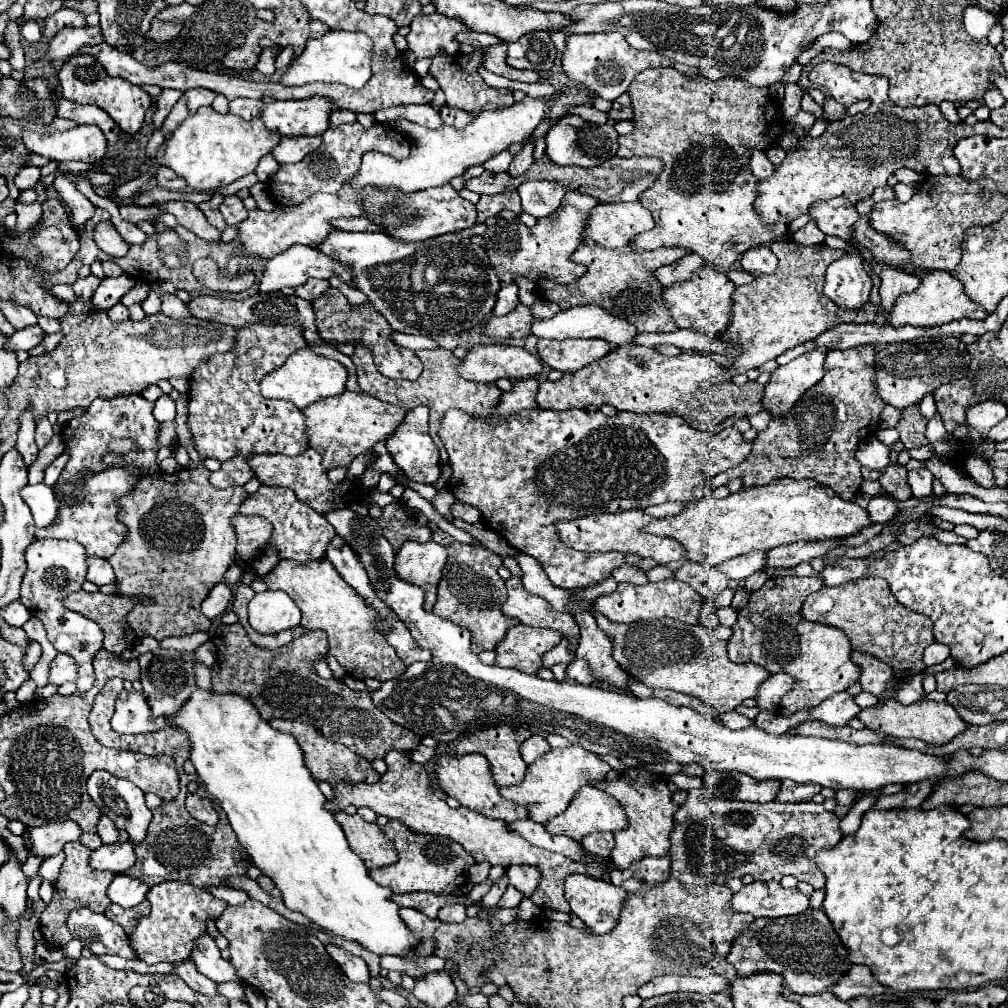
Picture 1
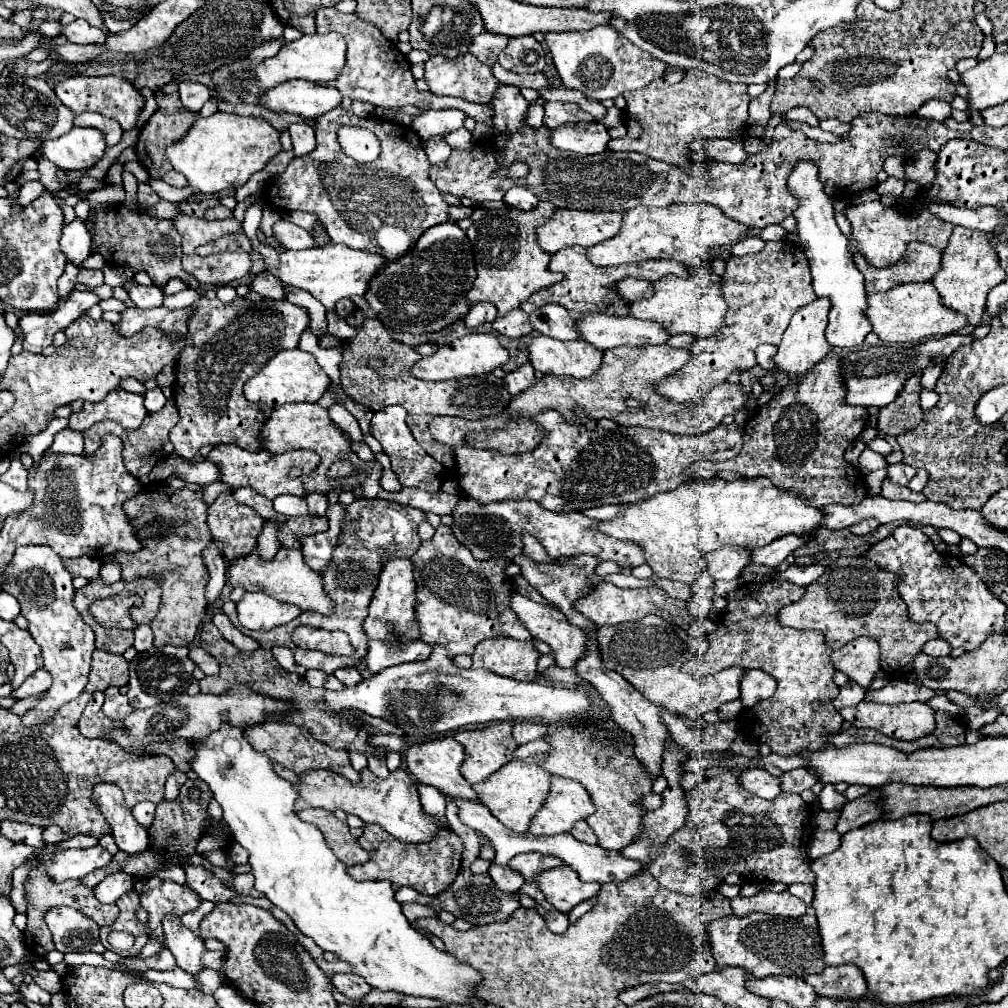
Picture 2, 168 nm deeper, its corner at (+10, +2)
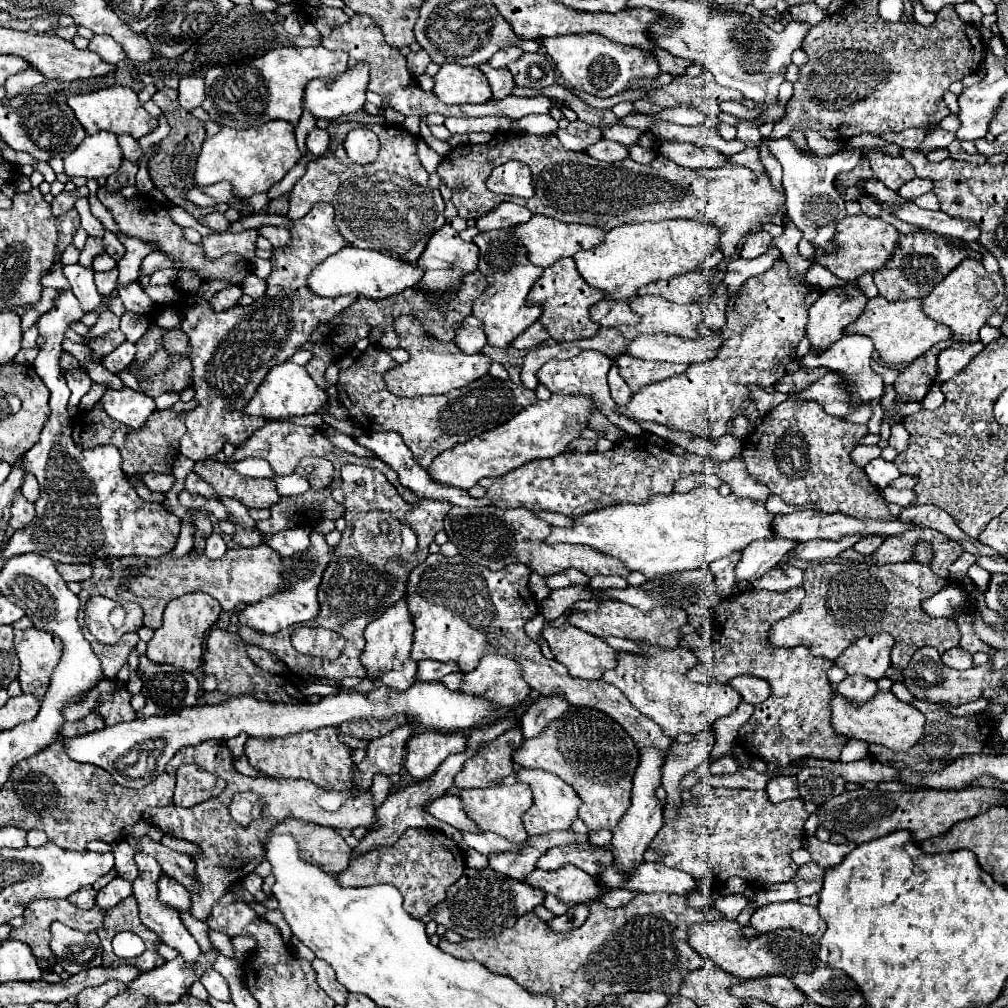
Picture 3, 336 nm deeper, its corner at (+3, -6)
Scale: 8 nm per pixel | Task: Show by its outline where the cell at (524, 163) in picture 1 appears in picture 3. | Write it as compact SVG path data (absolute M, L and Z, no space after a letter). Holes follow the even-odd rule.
M481 63L479 69L489 79L489 85L493 87L493 97L495 99L503 99L503 97L511 95L511 89L515 87L515 83L513 83L513 77L511 77L511 73L509 73L507 67L503 67L503 69L491 69L491 65Z

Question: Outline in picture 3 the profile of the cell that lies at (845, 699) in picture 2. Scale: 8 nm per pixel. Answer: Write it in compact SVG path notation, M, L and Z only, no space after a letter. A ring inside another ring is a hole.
M847 675L847 677L837 685L837 691L839 691L845 699L849 699L849 701L853 701L853 703L865 703L865 701L869 701L869 699L877 693L877 683L871 681L869 677L863 677L863 675L855 675L855 677Z

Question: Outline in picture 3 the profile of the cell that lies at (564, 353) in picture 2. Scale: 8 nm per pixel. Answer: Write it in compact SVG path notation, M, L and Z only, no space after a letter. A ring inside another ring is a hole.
M581 351L577 357L567 359L567 361L549 361L547 365L543 365L537 371L537 379L541 385L545 385L551 393L559 393L559 395L585 395L591 397L595 401L595 405L603 411L603 415L611 421L615 426L625 431L629 436L642 438L645 431L634 421L623 417L617 413L617 405L611 395L609 395L609 383L607 383L607 373L611 369L613 361L599 353L599 351Z

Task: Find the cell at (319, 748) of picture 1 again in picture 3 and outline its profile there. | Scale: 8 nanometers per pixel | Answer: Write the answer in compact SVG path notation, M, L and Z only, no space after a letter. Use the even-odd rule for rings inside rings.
M323 727L307 733L295 733L295 737L275 737L275 739L249 739L245 745L245 755L249 765L267 777L285 779L307 779L323 789L347 791L351 789L351 773L355 763L349 757L349 747L337 739L337 729Z

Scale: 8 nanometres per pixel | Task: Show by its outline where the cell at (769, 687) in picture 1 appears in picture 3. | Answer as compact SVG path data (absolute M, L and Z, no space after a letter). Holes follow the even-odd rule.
M739 675L739 677L733 677L729 681L729 685L743 697L743 701L747 701L751 705L763 703L769 697L769 685L767 685L767 681L763 681L759 677Z

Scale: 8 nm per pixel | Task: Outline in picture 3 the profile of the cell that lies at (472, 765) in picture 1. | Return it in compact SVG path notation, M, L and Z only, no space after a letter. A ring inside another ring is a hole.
M423 731L407 741L405 769L417 781L427 779L439 763L443 763L451 753L461 753L465 749L465 733L431 733Z

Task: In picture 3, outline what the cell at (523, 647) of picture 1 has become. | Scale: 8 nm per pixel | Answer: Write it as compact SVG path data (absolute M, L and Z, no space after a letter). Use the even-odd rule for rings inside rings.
M485 655L475 671L463 673L459 691L487 697L487 701L511 709L525 701L531 687L523 681L519 663L501 655Z

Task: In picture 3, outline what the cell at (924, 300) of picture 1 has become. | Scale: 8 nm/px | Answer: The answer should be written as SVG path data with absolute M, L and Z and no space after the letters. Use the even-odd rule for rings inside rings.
M883 297L869 299L861 317L857 321L853 321L851 325L847 325L847 329L843 329L843 333L845 335L859 333L859 335L871 337L875 351L879 353L879 359L885 365L909 365L917 357L921 357L927 349L931 349L935 343L939 343L943 339L951 339L949 327L935 323L921 311L921 299L895 301L895 303L889 303Z

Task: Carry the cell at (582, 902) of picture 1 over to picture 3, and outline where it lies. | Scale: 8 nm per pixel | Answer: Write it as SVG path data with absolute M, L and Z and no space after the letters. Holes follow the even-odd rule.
M563 865L553 871L535 869L525 877L525 881L535 889L559 897L567 905L591 903L601 895L595 877L579 871L575 865Z

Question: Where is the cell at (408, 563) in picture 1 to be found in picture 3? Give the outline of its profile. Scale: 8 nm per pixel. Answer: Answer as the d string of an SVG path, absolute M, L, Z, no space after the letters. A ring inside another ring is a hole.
M407 599L397 601L389 607L379 619L371 621L365 629L365 649L361 653L361 665L367 669L367 675L379 673L379 683L375 681L375 689L381 685L389 685L391 689L409 689L417 681L417 663L409 659L413 645L413 623L407 611Z

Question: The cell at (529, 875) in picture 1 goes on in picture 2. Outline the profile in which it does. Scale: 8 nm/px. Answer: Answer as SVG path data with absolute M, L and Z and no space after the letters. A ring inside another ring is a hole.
M522 853L522 855L516 855L508 863L508 867L518 871L526 881L536 881L538 873L544 873L558 865L562 865L560 859L556 859L552 855L544 855L544 853Z

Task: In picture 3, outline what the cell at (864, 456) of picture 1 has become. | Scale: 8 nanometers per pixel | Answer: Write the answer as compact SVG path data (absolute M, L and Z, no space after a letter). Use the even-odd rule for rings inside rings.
M881 457L869 461L865 465L865 473L867 473L871 485L875 485L877 489L885 489L893 479L897 479L901 475L899 469L895 467L895 463L889 463L889 461L881 459Z

